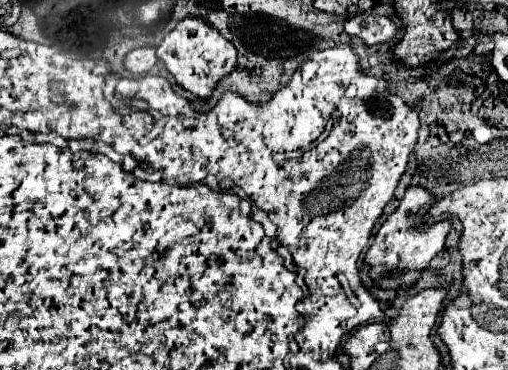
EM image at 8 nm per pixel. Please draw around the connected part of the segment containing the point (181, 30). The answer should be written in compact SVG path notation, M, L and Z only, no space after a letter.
M186 16L182 18L172 32L164 36L160 46L156 48L156 56L166 64L168 72L176 78L176 82L200 96L208 98L214 84L236 68L236 48L230 40L226 40L204 16Z

